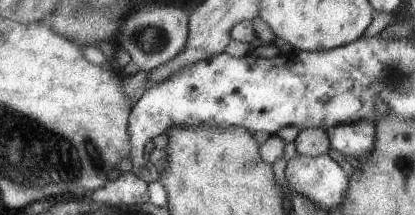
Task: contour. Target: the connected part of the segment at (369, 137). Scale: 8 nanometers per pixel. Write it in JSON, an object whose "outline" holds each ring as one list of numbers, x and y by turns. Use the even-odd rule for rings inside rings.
{"outline":[[366,120,326,129,330,145,348,159,368,157,377,144,376,132,377,128,373,122]]}

